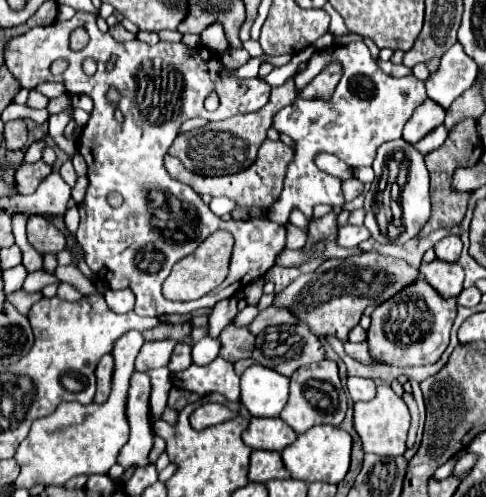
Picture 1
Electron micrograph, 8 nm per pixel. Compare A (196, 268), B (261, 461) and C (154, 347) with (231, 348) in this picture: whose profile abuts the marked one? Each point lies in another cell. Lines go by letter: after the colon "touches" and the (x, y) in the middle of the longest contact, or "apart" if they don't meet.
A: apart
B: apart
C: apart

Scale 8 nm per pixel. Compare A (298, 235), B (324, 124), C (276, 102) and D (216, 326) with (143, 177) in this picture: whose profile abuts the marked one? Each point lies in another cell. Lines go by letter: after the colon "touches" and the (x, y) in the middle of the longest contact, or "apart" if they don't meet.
A: touches (285, 236)
B: touches (275, 222)
C: touches (244, 113)
D: touches (223, 299)

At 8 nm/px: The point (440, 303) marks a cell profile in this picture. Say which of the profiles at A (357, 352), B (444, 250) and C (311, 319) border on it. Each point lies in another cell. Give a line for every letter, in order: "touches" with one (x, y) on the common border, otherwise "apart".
A: touches (369, 353)
B: apart
C: touches (399, 291)

